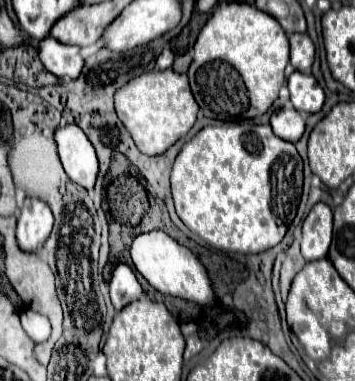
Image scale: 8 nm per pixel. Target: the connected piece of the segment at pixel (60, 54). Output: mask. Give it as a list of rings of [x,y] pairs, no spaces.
[[[51,37],[39,41],[41,63],[57,77],[77,79],[83,71],[81,49],[75,45],[63,45]]]

